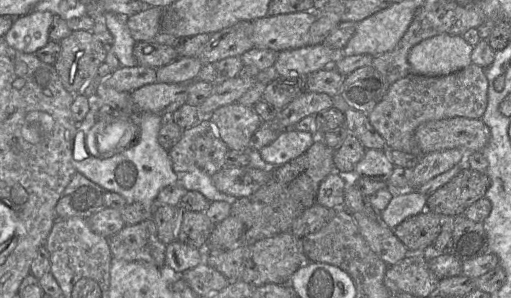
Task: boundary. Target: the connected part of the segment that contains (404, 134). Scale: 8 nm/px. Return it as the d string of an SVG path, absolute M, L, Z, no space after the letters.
M471 63L455 73L429 77L409 73L390 85L383 99L368 114L369 121L386 142L387 149L420 154L415 130L425 122L464 117L481 119L488 104L488 80L482 67Z

